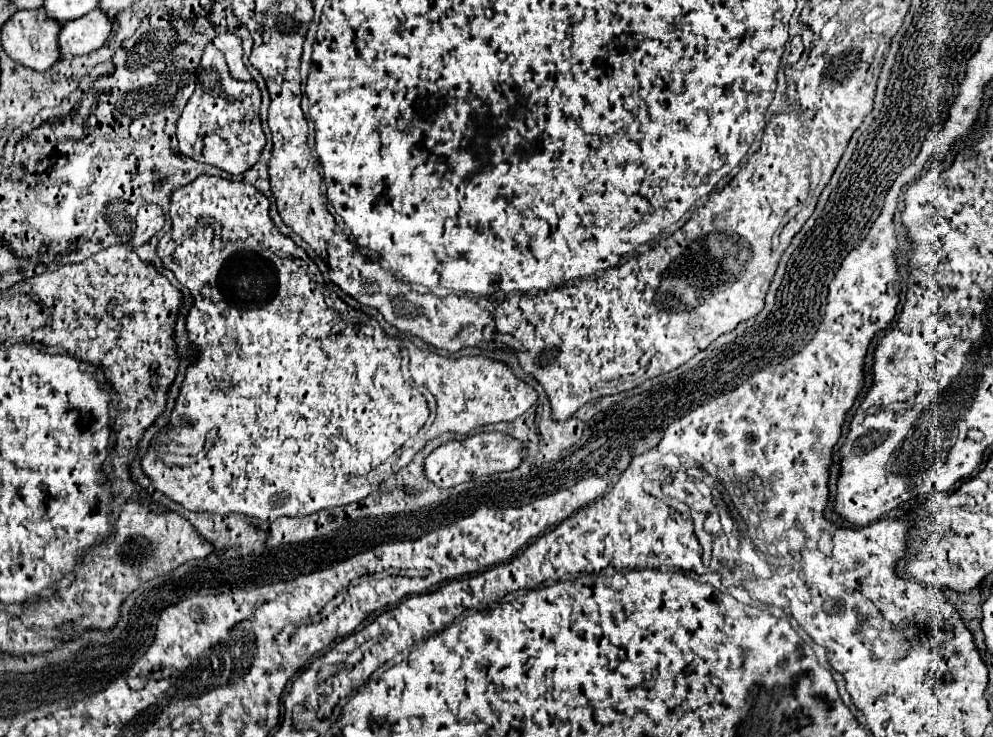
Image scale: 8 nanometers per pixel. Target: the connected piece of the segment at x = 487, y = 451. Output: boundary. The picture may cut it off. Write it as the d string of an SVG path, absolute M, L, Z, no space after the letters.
M482 432L482 434L468 436L464 440L454 440L454 442L438 446L426 458L424 468L426 468L426 476L432 482L436 482L436 486L452 488L456 484L462 484L462 482L468 482L472 478L480 478L486 474L516 470L526 458L528 458L528 450L520 440L504 432Z

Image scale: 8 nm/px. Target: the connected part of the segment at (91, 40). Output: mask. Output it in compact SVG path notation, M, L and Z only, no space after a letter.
M92 10L78 20L62 24L60 52L62 56L82 56L104 46L112 30L112 18L104 10Z

